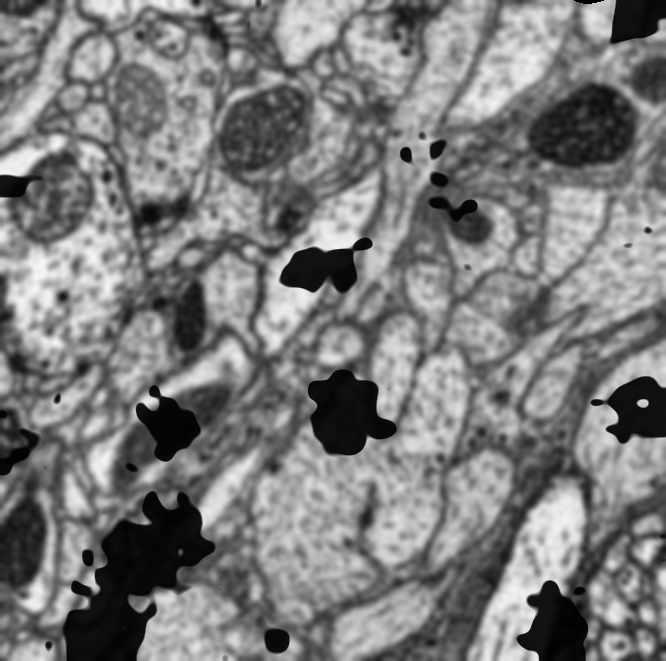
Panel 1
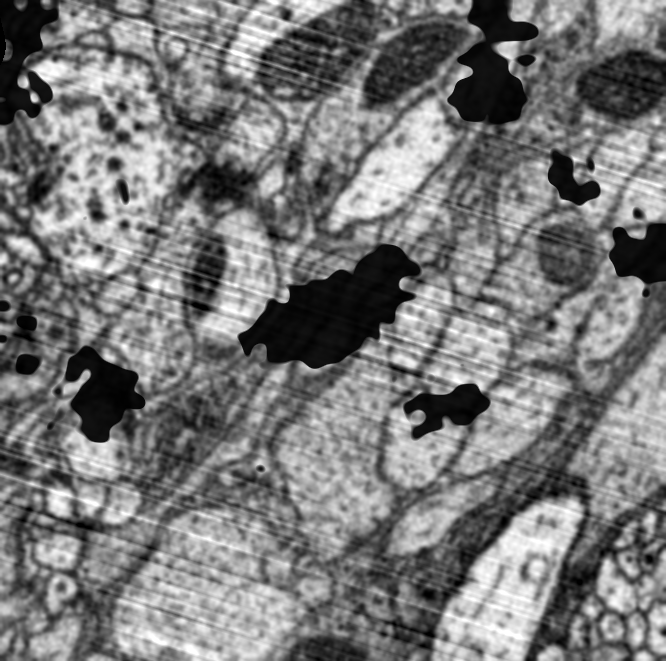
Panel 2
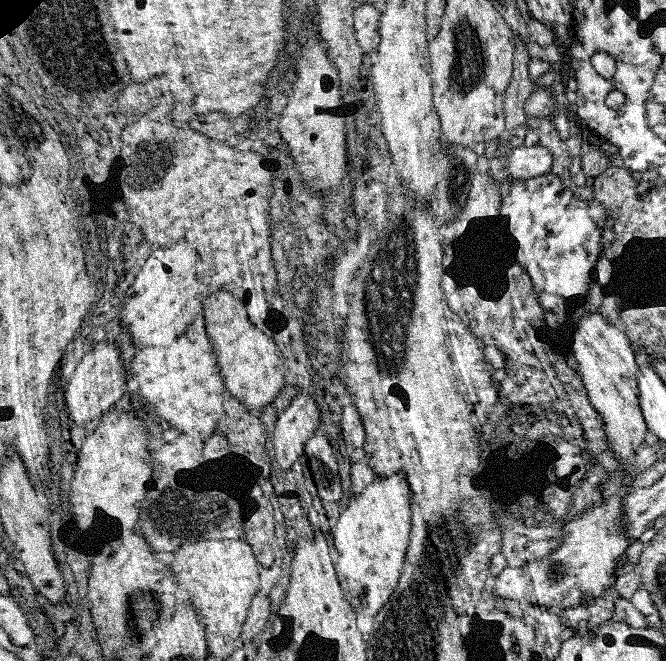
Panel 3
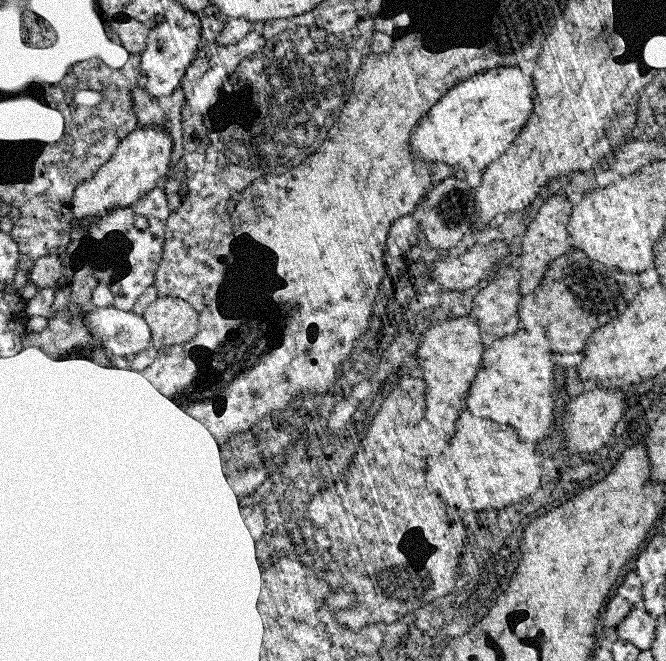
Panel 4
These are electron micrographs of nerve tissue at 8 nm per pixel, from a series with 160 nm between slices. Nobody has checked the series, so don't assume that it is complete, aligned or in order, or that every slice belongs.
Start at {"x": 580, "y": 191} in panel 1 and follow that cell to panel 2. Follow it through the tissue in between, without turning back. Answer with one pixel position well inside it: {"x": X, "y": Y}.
{"x": 617, "y": 156}

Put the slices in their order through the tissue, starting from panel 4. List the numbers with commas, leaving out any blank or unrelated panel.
4, 3, 2, 1

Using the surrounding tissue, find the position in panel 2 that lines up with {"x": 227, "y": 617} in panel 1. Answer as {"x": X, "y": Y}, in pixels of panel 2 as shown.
{"x": 251, "y": 538}

